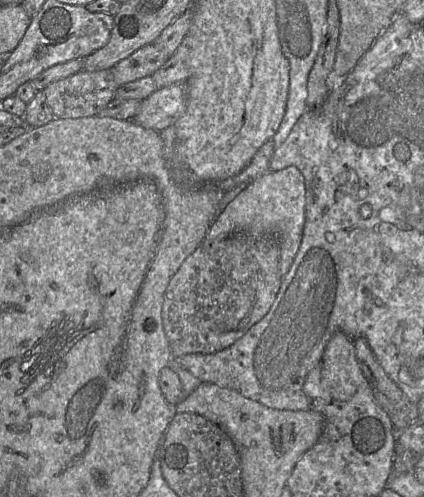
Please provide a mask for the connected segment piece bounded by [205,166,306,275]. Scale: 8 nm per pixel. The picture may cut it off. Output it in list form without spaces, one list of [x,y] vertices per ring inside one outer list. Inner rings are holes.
[[[295,166],[267,173],[247,185],[227,206],[218,212],[209,227],[205,242],[213,243],[237,233],[256,237],[274,236],[280,244],[280,274],[291,267],[299,250],[305,225],[306,186]]]

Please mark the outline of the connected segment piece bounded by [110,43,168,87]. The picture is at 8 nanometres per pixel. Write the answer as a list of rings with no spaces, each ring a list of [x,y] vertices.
[[[151,43],[136,50],[110,70],[116,84],[120,87],[123,84],[152,76],[167,60],[168,56]]]

